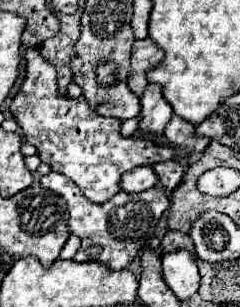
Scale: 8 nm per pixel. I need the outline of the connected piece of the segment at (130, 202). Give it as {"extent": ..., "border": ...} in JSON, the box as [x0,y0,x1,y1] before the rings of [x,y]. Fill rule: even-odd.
{"extent":[41,173,169,271],"border":[[[49,173],[41,177],[41,185],[49,191],[55,191],[67,201],[69,209],[69,235],[77,235],[81,239],[81,247],[75,253],[75,261],[95,261],[111,271],[127,269],[139,251],[149,243],[153,237],[153,229],[157,221],[161,219],[163,211],[169,207],[169,199],[163,193],[159,185],[151,187],[147,193],[123,193],[119,191],[115,197],[111,197],[105,203],[91,203],[71,179],[67,179],[61,173]]]}

